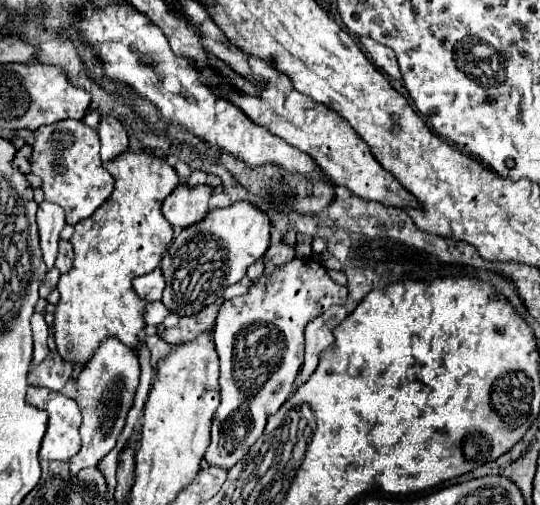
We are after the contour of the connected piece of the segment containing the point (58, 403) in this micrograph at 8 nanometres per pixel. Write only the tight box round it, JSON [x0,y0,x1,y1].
[26,387,82,461]

